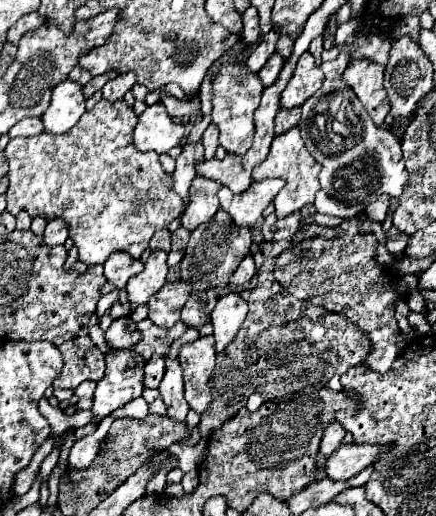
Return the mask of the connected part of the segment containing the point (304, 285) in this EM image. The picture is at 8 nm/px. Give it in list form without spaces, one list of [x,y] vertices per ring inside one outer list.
[[[352,217],[338,227],[344,231],[340,239],[312,237],[294,243],[276,259],[274,277],[290,295],[316,303],[330,313],[342,313],[354,325],[366,331],[372,341],[372,351],[364,365],[368,365],[372,371],[384,373],[398,357],[398,323],[394,317],[394,299],[406,299],[406,295],[398,293],[396,289],[400,275],[394,269],[380,269],[376,265],[376,235],[360,235],[358,225],[358,217]]]

